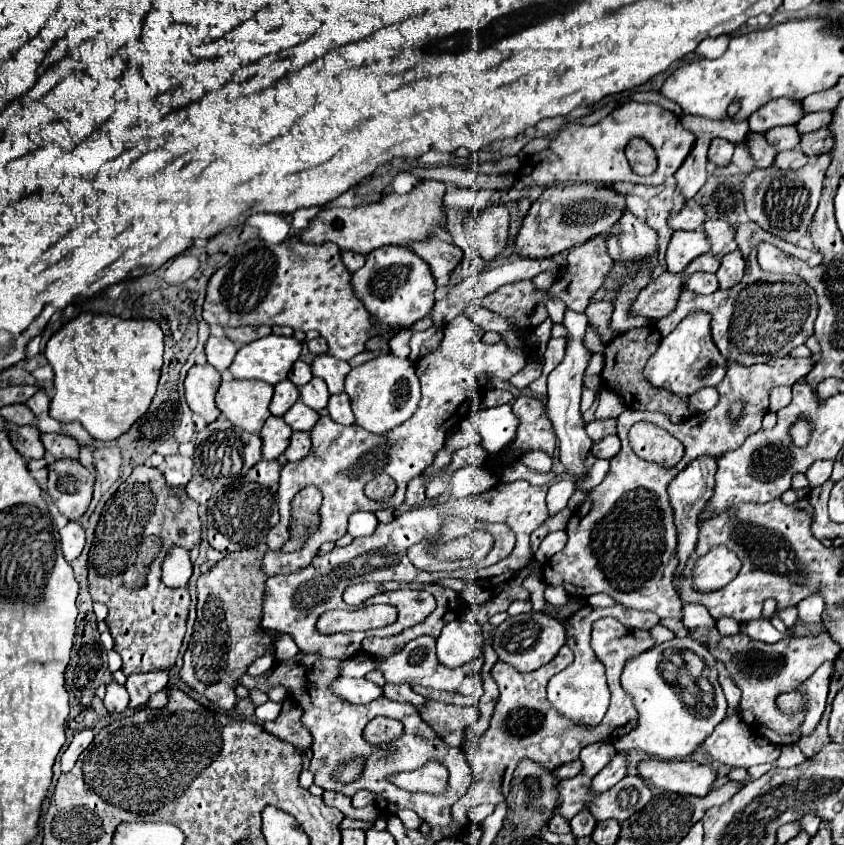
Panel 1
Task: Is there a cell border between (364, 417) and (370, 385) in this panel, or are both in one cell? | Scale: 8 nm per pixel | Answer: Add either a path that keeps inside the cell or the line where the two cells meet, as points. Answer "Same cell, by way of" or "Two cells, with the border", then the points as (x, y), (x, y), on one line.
Same cell, by way of (368, 401)

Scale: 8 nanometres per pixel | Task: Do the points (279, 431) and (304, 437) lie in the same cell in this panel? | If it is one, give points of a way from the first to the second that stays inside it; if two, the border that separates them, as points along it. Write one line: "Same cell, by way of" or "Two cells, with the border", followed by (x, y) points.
Two cells, with the border (284, 455), (286, 448), (288, 448), (288, 446), (290, 445), (290, 440), (293, 431)

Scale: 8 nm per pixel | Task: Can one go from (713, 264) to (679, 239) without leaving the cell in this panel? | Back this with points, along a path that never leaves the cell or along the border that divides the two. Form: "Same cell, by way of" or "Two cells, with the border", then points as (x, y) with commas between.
Two cells, with the border (681, 274), (688, 267), (688, 264), (692, 262), (692, 260), (695, 260), (696, 258), (698, 258), (698, 256), (703, 256), (704, 254), (711, 252)

